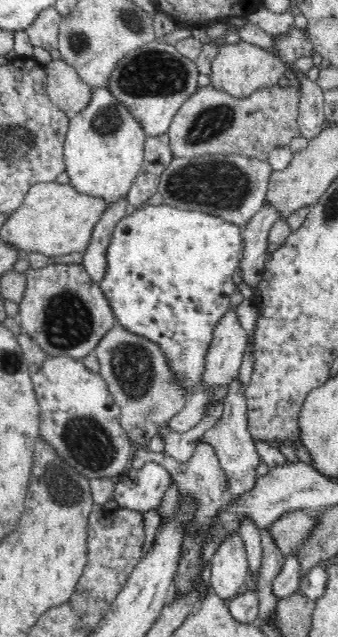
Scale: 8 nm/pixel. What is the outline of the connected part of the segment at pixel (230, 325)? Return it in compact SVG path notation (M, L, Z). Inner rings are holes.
M233 307L224 313L224 316L214 327L212 342L210 343L207 355L205 355L205 371L203 371L203 375L201 375L201 388L211 394L203 413L207 414L208 407L211 404L224 401L229 384L237 378L239 367L243 359L243 352L247 345L246 336L245 330L243 330L243 327L237 319L236 309Z

